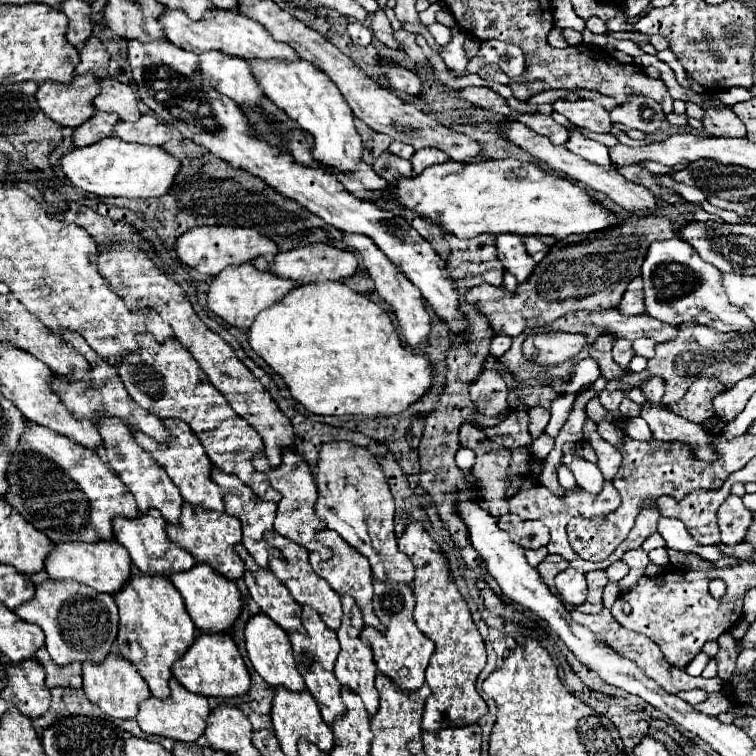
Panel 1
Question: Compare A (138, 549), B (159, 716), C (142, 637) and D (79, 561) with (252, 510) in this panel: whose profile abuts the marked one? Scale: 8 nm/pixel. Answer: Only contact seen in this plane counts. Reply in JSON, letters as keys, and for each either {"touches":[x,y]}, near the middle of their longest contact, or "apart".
{"A":"apart","B":"apart","C":"apart","D":"apart"}

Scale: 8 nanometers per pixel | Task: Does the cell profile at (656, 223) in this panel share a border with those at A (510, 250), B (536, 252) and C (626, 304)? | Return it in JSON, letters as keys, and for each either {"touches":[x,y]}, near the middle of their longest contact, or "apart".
{"A":{"touches":[529,276]},"B":{"touches":[547,252]},"C":{"touches":[626,289]}}

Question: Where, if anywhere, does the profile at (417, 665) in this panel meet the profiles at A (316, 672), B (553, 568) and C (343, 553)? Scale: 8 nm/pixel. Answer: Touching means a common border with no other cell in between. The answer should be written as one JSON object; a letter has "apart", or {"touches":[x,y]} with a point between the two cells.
{"A":"apart","B":"apart","C":{"touches":[374,612]}}

